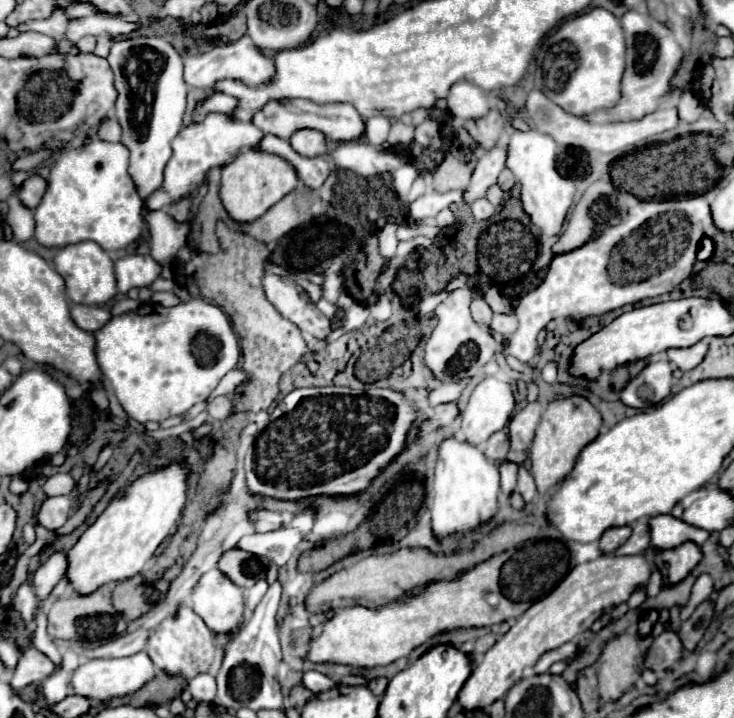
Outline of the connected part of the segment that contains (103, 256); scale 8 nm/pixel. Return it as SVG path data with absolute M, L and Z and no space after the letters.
M82 241L82 243L74 243L74 245L66 245L66 247L58 249L52 263L54 263L56 271L62 275L64 283L66 283L66 297L72 303L102 305L102 303L108 303L118 293L112 259L94 241Z

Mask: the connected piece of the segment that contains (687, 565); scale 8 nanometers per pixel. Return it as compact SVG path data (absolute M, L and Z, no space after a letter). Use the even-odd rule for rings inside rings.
M686 541L674 549L666 549L654 555L654 565L662 571L664 581L680 581L686 577L702 559L702 547Z

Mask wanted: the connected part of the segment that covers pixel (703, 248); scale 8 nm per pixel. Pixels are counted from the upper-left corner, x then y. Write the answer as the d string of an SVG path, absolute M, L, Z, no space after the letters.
M704 237L704 239L700 241L698 259L700 259L700 261L708 261L708 259L712 257L712 253L714 253L714 243L712 243L712 239L710 239L710 237Z

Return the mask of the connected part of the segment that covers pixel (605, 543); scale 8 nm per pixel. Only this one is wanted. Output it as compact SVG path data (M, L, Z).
M630 525L610 527L610 529L602 535L602 539L600 539L600 549L602 549L604 553L616 551L616 549L630 537L630 533L632 533L632 527L630 527Z

